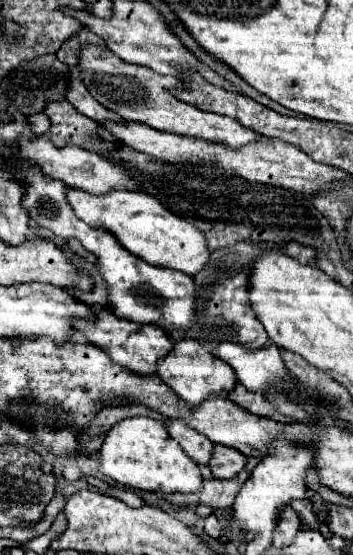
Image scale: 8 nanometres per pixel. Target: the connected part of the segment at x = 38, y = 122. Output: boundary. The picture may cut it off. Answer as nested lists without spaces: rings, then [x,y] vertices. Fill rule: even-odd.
[[[45,112],[31,116],[31,122],[29,122],[29,124],[33,126],[33,130],[35,130],[37,134],[47,134],[49,128],[51,128],[51,120],[49,120],[49,116],[47,116]]]

